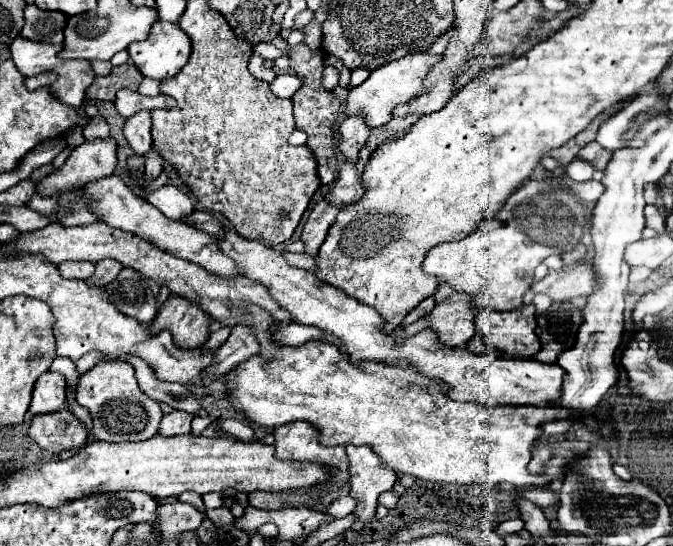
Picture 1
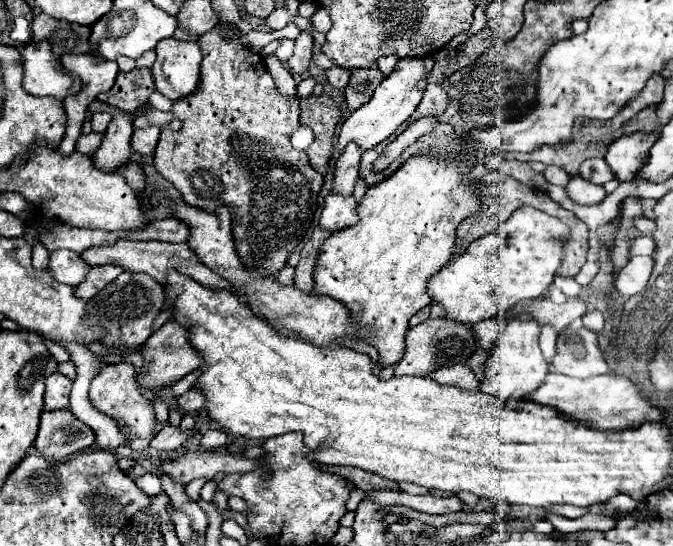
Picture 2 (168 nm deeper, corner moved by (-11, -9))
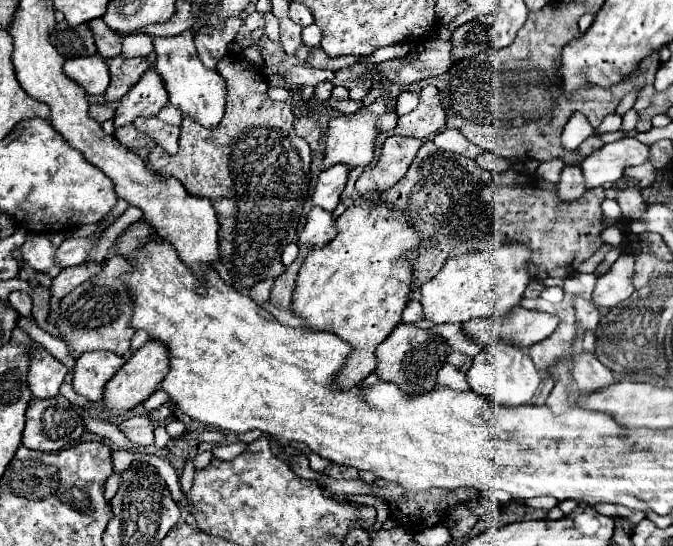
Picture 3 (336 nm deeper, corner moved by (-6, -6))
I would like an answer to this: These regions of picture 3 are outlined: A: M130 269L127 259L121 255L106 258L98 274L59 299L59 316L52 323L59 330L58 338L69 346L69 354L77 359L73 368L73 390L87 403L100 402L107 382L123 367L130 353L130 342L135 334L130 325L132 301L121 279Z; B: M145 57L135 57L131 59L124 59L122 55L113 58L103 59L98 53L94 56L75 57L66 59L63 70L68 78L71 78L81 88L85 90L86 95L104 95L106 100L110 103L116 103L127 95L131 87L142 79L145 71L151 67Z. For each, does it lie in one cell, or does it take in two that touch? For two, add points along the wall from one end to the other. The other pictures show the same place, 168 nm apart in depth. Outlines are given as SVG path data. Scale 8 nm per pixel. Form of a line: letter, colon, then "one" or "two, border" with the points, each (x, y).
A: two, border (126, 357), (118, 355), (113, 351), (93, 350), (85, 351), (76, 358)
B: two, border (105, 59), (104, 61), (109, 73), (109, 82), (104, 94)

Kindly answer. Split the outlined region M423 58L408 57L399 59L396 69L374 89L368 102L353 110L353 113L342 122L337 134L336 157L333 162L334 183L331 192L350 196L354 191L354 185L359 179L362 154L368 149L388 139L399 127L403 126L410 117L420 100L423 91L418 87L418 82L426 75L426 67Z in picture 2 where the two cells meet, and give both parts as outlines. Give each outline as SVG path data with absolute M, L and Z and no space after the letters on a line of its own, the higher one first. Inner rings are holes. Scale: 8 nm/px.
M418 57L399 59L396 69L374 89L368 102L353 110L348 119L342 122L337 134L336 153L343 152L351 142L355 142L363 152L372 149L410 120L423 96L422 89L418 87L418 82L426 75L426 67L422 59Z
M355 142L347 144L344 151L334 157L333 176L334 183L331 192L350 196L354 191L354 185L359 179L363 150Z

